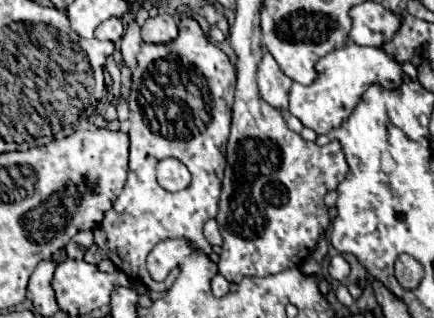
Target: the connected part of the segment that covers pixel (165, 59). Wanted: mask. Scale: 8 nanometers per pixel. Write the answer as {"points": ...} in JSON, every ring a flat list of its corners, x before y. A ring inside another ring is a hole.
{"points":[[181,17,179,35,169,45,149,45,149,43,141,45,141,53,137,55,137,67,131,71,129,173,127,173,123,193,115,201,113,209,101,221,101,231,105,233,107,257,127,277,145,283,149,291,157,291,157,293,167,291,180,271,179,268,172,270,161,283,151,279,145,267,145,259,159,241,181,237,181,239,187,239,191,247,199,249,205,255,211,255,213,251,207,239,203,237,203,225,207,219,213,219,217,215,217,207,219,207,217,203,221,193,221,179,223,179,223,169,227,166,225,155,229,127,231,127,233,93,235,93,235,65,219,47,215,47,207,39,205,31,199,27,199,23,193,17],[165,157,175,157,185,167,189,167,193,181,187,189,171,193,157,183,155,167]]}

